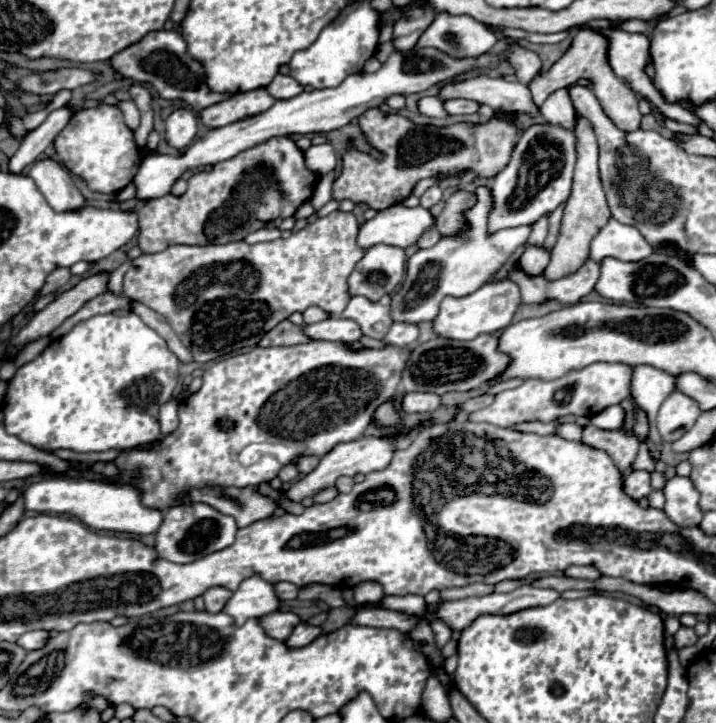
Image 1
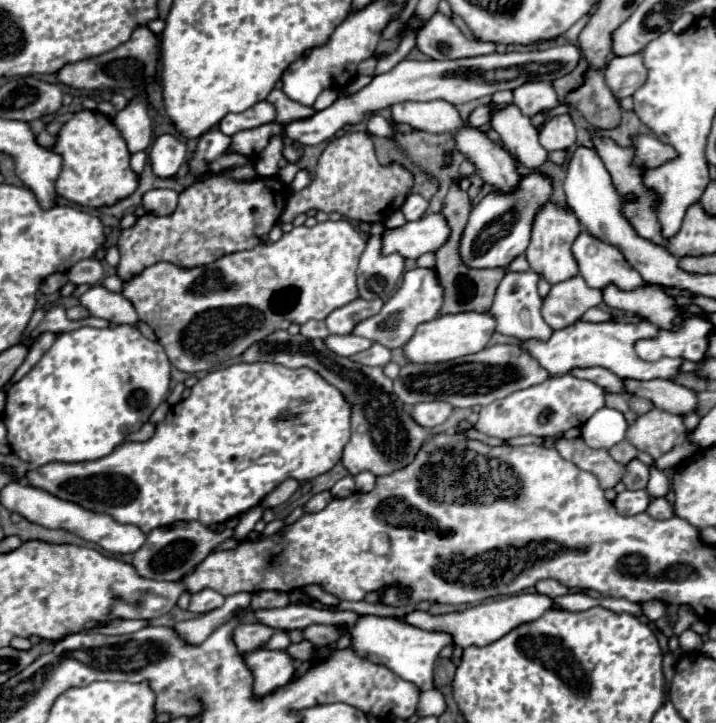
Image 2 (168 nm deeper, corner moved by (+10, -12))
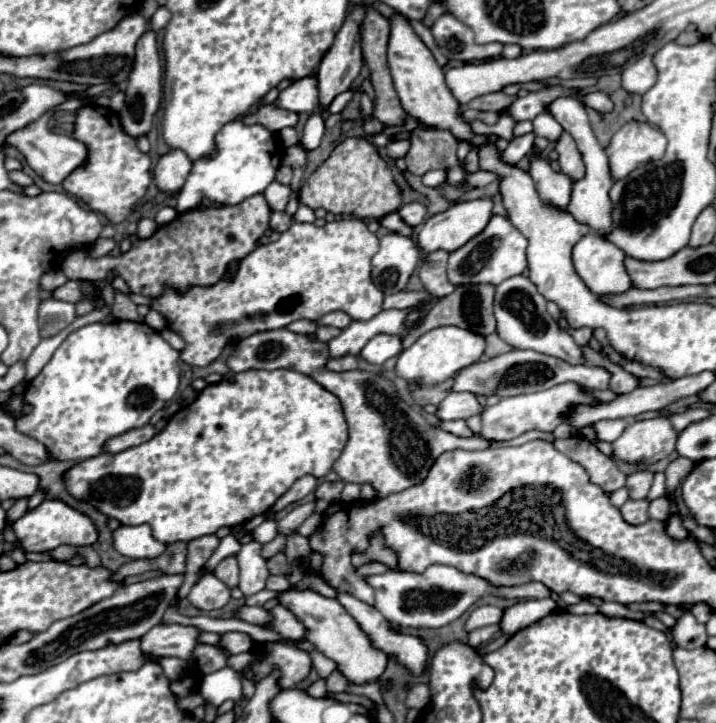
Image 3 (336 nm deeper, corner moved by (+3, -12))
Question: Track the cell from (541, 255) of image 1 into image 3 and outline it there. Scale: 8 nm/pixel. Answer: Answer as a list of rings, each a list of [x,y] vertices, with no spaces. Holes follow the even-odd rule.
[[[519,274],[519,276],[507,278],[505,282],[501,282],[495,292],[495,320],[497,320],[499,338],[511,344],[513,348],[537,350],[541,354],[565,360],[571,366],[587,364],[587,360],[583,358],[581,346],[577,346],[575,340],[559,328],[553,316],[545,310],[545,304],[547,300],[539,294],[535,284],[527,276]]]

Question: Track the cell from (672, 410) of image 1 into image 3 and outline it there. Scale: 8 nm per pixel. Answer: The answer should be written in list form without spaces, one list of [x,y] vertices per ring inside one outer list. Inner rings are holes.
[[[657,416],[629,424],[621,438],[613,442],[613,458],[625,462],[657,462],[675,452],[677,430],[669,418]]]

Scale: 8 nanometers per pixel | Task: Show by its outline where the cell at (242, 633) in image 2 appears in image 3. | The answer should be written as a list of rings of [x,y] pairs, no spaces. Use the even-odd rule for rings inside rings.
[[[227,632],[221,636],[221,650],[227,656],[241,654],[241,652],[253,650],[253,640],[249,634],[243,634],[243,632]]]

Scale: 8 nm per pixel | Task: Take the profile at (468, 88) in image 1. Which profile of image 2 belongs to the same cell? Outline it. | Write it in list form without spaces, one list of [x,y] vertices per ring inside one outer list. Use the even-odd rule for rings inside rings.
[[[490,104],[496,106],[498,112],[492,114],[492,128],[500,134],[504,148],[516,154],[518,162],[526,166],[530,172],[538,172],[546,162],[546,150],[538,142],[538,130],[532,126],[532,120],[520,112],[514,104]]]

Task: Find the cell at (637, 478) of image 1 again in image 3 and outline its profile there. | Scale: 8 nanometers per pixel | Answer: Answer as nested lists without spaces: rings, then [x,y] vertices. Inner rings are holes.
[[[643,498],[643,500],[627,500],[623,506],[621,506],[621,514],[623,518],[629,522],[629,524],[643,524],[643,520],[647,520],[647,510],[649,510],[649,500]]]

